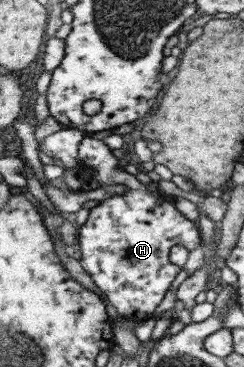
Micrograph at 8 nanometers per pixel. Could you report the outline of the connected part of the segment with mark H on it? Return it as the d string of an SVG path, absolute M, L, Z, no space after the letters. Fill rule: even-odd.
M84 135L82 137L82 140L80 141L80 144L77 148L77 161L79 164L79 172L82 173L84 176L88 175L88 178L84 179L93 179L98 183L99 187L104 187L104 185L112 185L112 183L116 183L116 185L124 185L126 187L126 191L119 196L114 194L113 196L106 197L106 199L102 199L98 202L97 205L90 208L88 210L88 216L85 220L85 222L78 227L76 238L78 240L78 247L80 251L80 258L79 263L82 266L82 269L90 276L90 279L92 279L92 283L98 288L98 290L106 296L106 299L110 302L110 305L114 307L114 311L118 315L120 315L122 318L125 318L126 320L130 320L133 322L137 322L140 320L144 320L152 315L152 311L154 311L154 307L162 301L162 297L164 297L164 294L169 289L170 284L172 283L172 280L174 279L174 276L181 270L180 267L170 263L169 260L167 260L167 255L170 253L170 247L174 245L179 245L180 247L185 247L187 251L192 251L193 249L196 249L198 246L202 245L201 236L199 234L198 229L196 228L196 224L182 216L174 206L175 198L173 196L166 195L165 193L162 195L154 195L148 192L148 189L142 184L141 182L138 182L138 179L134 175L131 175L130 173L127 173L123 167L121 167L118 164L118 160L116 157L114 157L111 153L111 150L104 145L103 141L99 141L98 139L93 139L90 135Z

